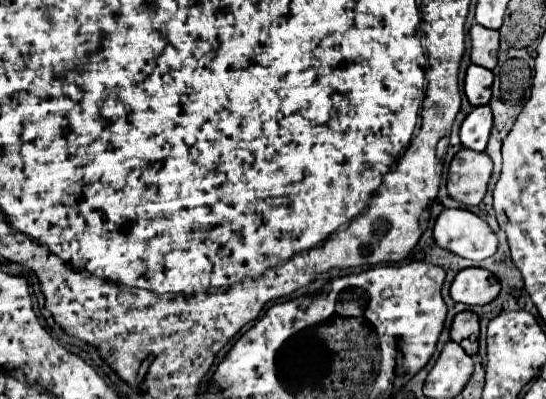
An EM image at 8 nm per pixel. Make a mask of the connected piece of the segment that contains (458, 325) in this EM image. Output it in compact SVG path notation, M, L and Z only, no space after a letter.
M462 311L454 317L452 327L450 327L450 339L460 343L464 347L464 351L468 351L470 355L478 353L478 315L472 311Z

